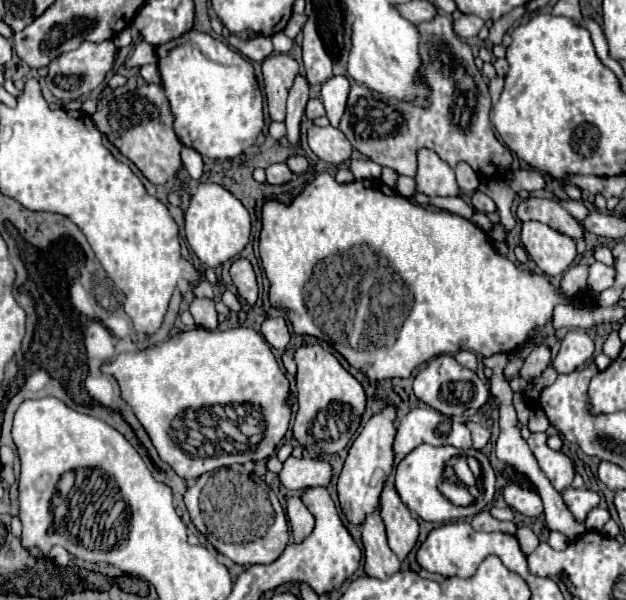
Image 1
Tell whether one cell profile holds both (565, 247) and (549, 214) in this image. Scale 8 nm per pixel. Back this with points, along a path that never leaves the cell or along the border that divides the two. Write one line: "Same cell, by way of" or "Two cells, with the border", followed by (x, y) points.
Two cells, with the border (523, 223), (537, 220), (547, 224), (550, 228), (558, 230), (558, 232), (577, 239)

